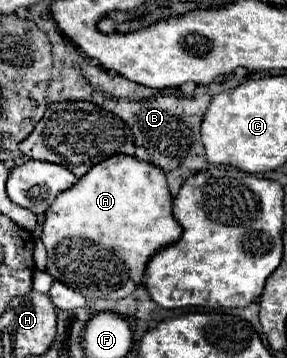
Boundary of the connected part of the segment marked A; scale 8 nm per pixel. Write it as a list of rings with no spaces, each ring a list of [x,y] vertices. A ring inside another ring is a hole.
[[[113,155],[113,157],[105,159],[105,161],[101,161],[99,165],[89,169],[89,173],[85,173],[73,187],[69,187],[67,191],[59,193],[57,199],[53,201],[53,205],[45,211],[45,223],[43,223],[41,239],[43,239],[43,243],[47,247],[47,255],[49,255],[49,259],[47,259],[47,273],[53,275],[55,281],[61,281],[63,285],[71,287],[73,291],[81,293],[87,299],[115,299],[117,301],[117,299],[123,299],[123,297],[131,295],[133,289],[143,281],[143,273],[145,273],[145,265],[147,265],[149,257],[157,249],[165,247],[167,243],[173,243],[175,239],[179,239],[179,235],[181,235],[181,227],[179,227],[179,223],[175,221],[175,217],[171,213],[171,201],[173,201],[173,197],[171,197],[171,193],[167,189],[165,173],[161,169],[157,169],[153,163],[137,161],[135,157],[129,157],[129,155]]]

